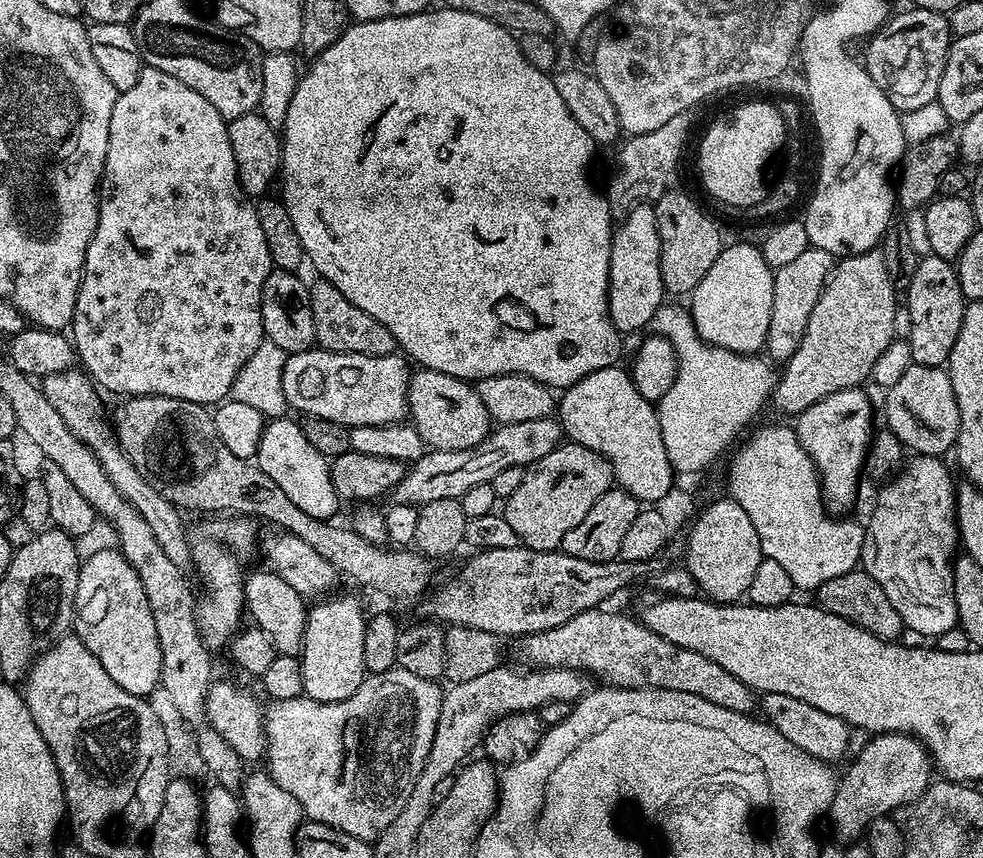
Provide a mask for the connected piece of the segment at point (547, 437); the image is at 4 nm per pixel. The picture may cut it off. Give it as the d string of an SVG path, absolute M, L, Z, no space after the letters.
M547 416L537 418L534 422L514 422L493 427L481 444L467 452L425 451L423 456L411 461L398 486L392 489L391 503L419 506L426 502L438 502L438 498L459 500L466 494L466 490L479 484L491 484L494 474L507 470L509 466L525 469L529 464L538 462L538 458L546 458L546 454L550 454L550 450L557 448L564 439L564 429L560 427L559 419Z

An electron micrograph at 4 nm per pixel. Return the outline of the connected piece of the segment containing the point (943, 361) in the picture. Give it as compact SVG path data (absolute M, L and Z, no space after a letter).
M931 255L923 257L914 270L914 278L906 289L908 295L908 348L912 351L911 363L939 368L947 365L950 350L954 350L954 342L958 338L958 330L962 326L966 301L962 294L962 286L958 282L953 261L943 260Z

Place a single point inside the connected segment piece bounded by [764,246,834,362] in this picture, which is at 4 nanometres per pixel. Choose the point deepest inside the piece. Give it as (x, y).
(797, 286)

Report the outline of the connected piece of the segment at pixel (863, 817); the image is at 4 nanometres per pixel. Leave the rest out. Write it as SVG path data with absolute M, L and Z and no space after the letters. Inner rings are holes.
M904 732L873 735L852 762L844 777L839 777L830 809L832 828L844 842L859 841L865 835L868 823L879 816L895 813L895 808L903 804L915 805L934 776L934 765L923 744Z

